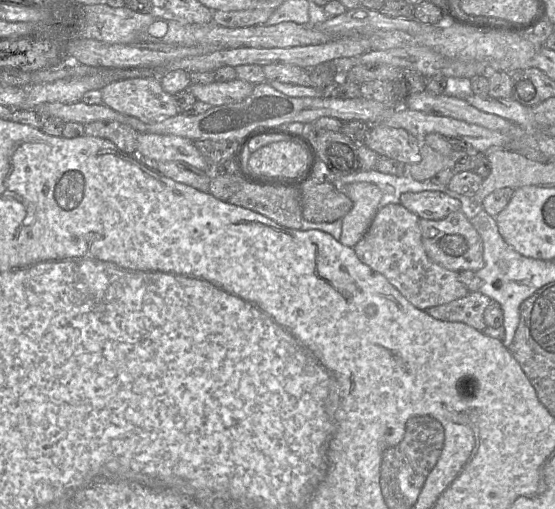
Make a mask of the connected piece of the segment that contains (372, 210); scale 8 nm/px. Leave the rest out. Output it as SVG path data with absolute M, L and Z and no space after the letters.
M369 182L346 185L341 192L353 202L352 209L342 218L342 232L339 242L354 247L370 227L382 198L381 189Z

